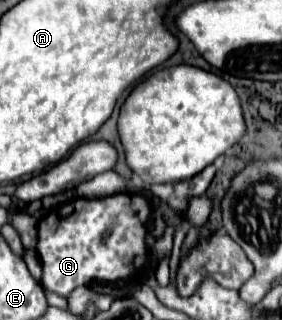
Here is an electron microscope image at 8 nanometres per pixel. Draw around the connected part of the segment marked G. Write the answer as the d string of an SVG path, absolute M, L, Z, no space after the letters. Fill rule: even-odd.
M115 194L115 196L107 196L107 198L95 198L95 200L89 200L89 198L75 198L71 202L65 202L61 206L57 206L57 210L51 210L47 212L41 220L39 220L39 242L37 242L37 252L41 256L41 266L43 266L43 274L41 274L41 286L49 292L55 292L63 298L67 298L75 288L79 286L89 286L93 282L119 282L119 280L129 280L129 278L135 278L137 272L139 272L139 266L143 260L149 258L149 248L147 248L147 234L149 234L149 218L151 218L151 204L147 198L143 198L141 194ZM111 228L111 234L105 236L105 232Z

